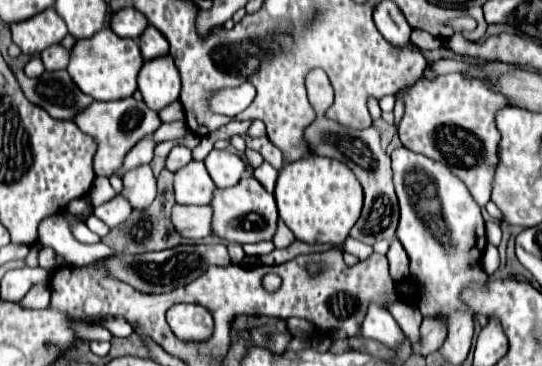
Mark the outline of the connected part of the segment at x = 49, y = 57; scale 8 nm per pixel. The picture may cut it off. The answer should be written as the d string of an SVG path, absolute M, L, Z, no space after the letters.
M54 44L52 48L46 48L42 54L40 54L46 70L64 70L68 68L68 62L70 62L70 52L60 46L60 44Z

